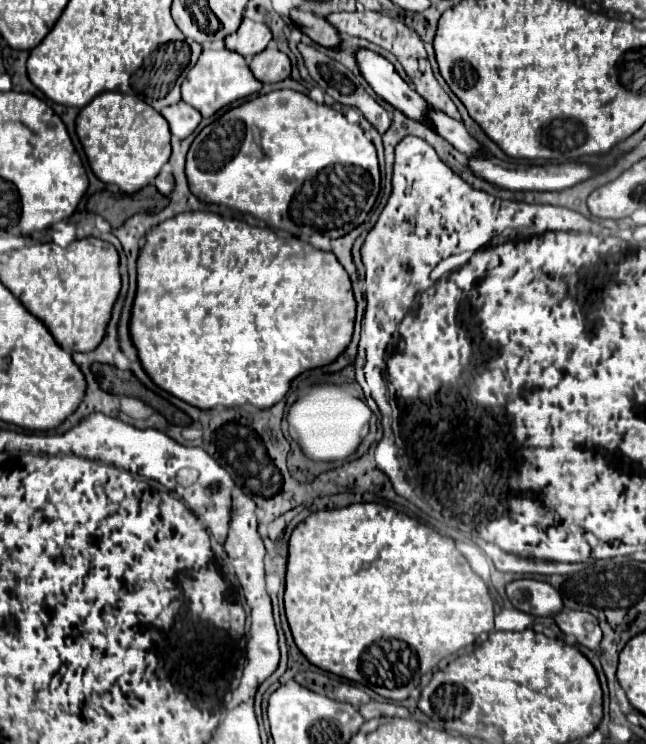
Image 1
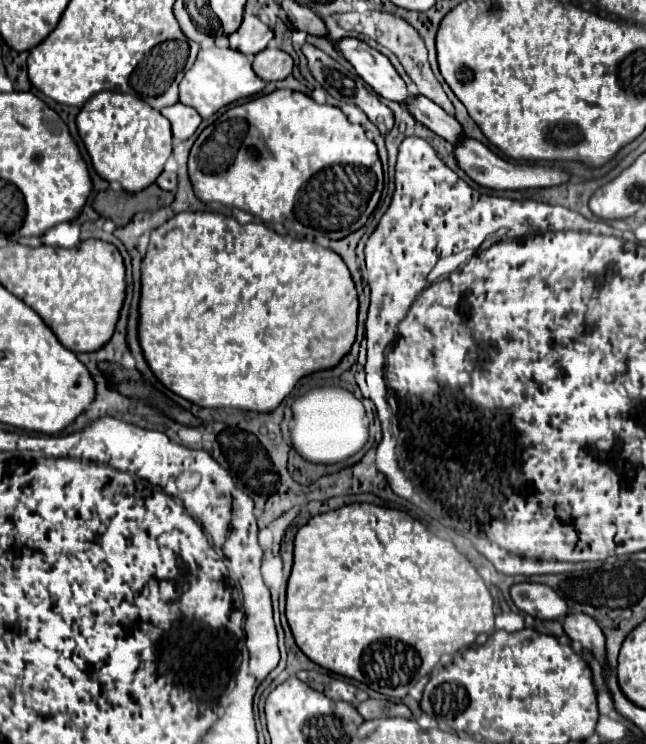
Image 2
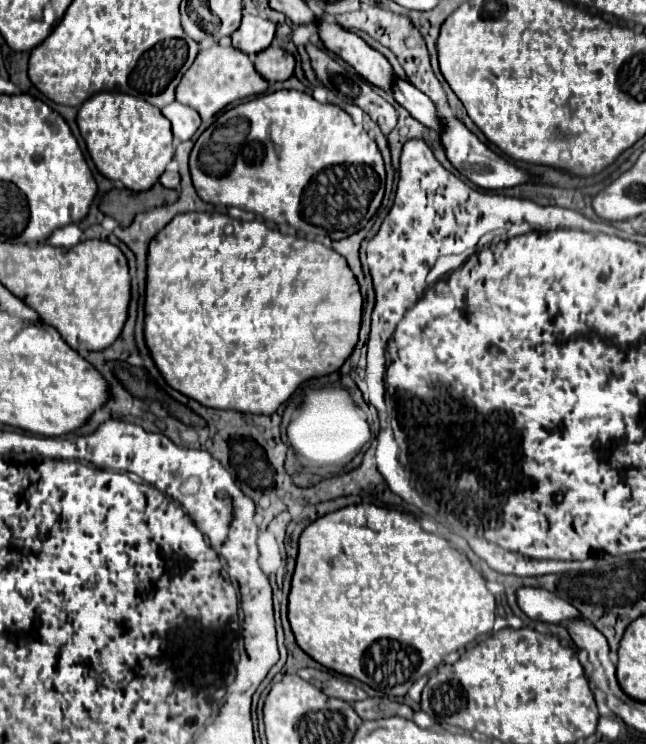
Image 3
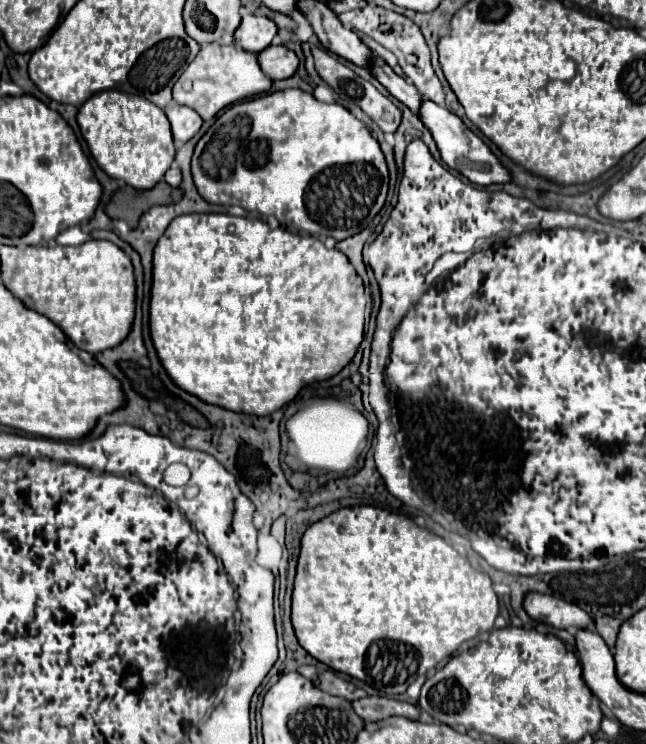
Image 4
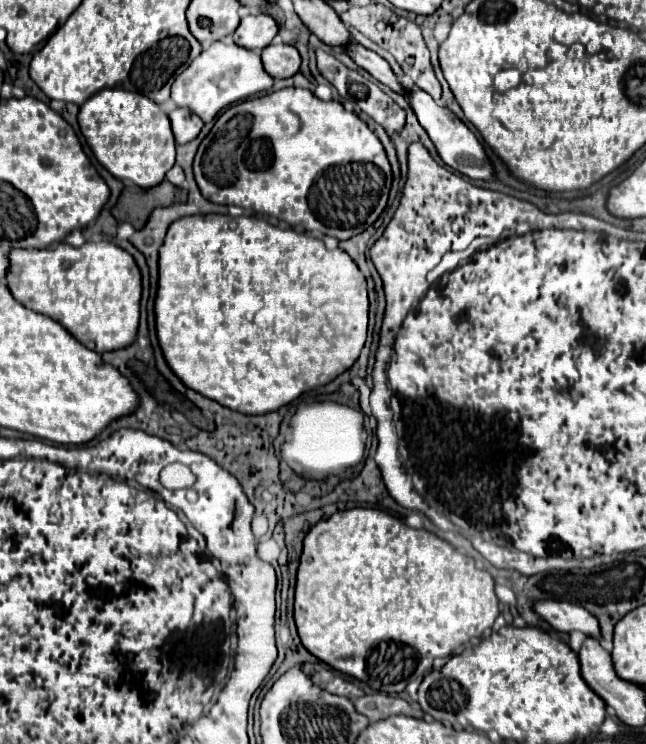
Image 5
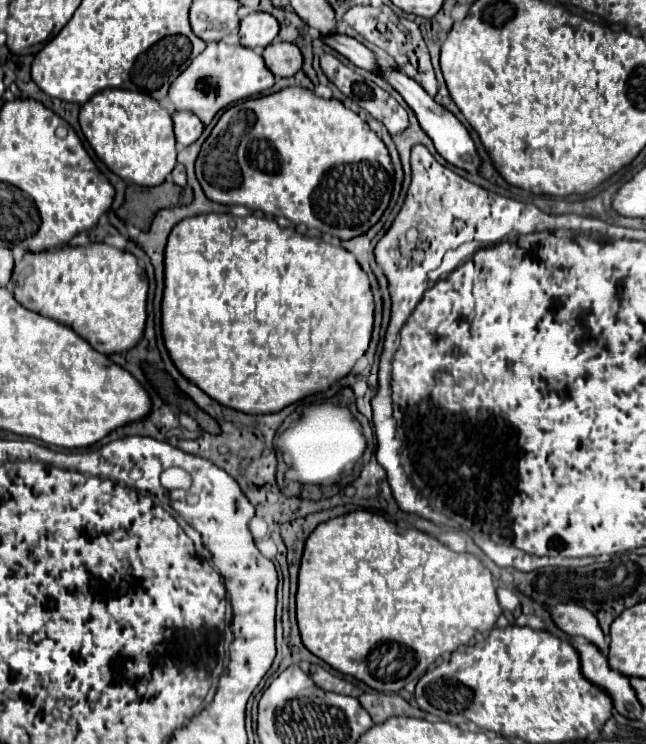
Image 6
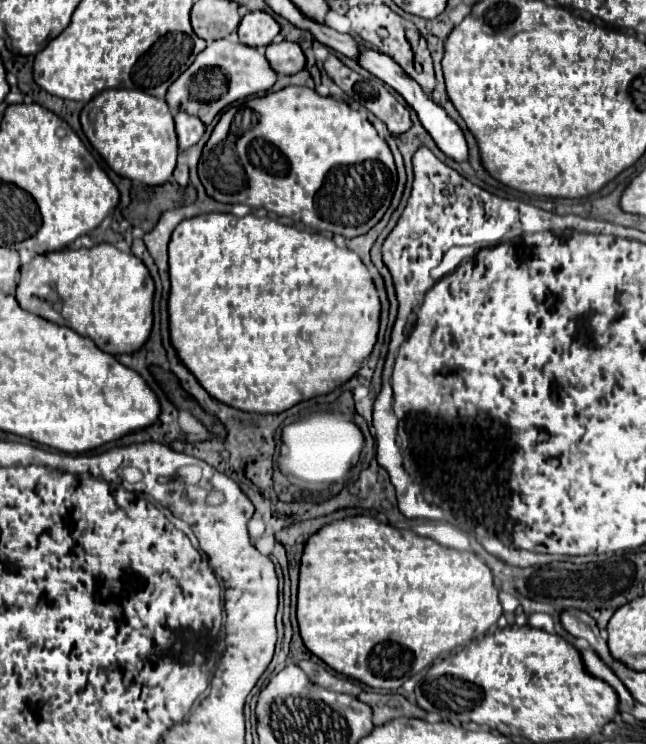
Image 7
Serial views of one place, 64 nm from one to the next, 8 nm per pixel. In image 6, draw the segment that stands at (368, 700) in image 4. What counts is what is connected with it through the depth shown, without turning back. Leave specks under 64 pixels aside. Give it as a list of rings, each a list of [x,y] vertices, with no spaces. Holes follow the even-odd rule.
[[[374,692],[374,694],[362,694],[358,700],[368,710],[374,724],[382,724],[384,720],[388,720],[392,716],[416,716],[416,718],[426,716],[420,708],[414,708],[400,694]]]

